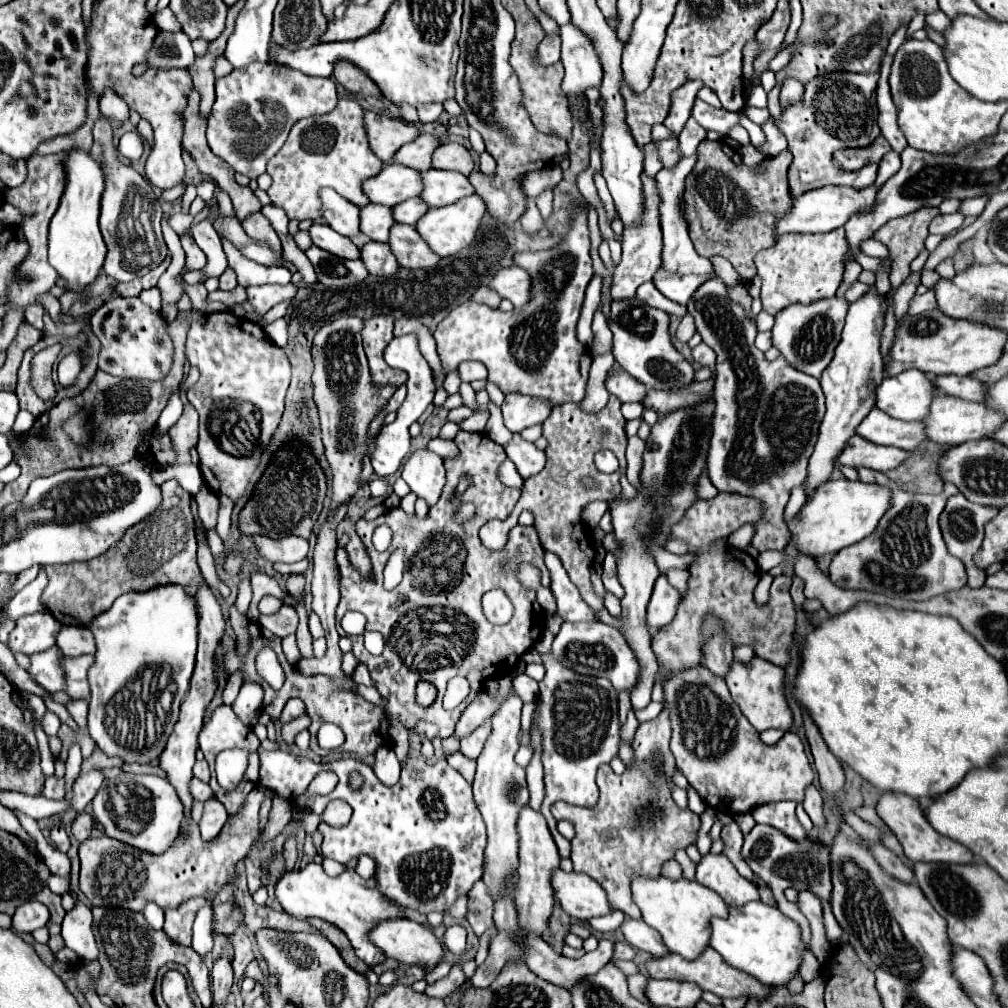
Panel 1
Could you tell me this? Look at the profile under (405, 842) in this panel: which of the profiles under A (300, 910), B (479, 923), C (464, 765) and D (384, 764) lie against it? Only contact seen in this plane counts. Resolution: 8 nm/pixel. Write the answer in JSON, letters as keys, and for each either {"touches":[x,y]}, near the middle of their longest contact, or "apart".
{"A":{"touches":[388,896]},"B":{"touches":[473,885]},"C":{"touches":[457,771]},"D":{"touches":[386,784]}}

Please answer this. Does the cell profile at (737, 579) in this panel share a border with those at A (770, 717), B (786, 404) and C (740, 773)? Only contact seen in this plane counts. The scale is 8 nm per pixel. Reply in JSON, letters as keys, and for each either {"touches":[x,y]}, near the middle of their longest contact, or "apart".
{"A":{"touches":[774,664]},"B":{"touches":[747,496]},"C":{"touches":[682,669]}}

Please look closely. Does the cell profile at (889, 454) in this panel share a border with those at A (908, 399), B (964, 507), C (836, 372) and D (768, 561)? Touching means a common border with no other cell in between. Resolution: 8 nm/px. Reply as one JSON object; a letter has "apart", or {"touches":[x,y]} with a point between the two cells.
{"A":"apart","B":"apart","C":{"touches":[843,449]},"D":"apart"}

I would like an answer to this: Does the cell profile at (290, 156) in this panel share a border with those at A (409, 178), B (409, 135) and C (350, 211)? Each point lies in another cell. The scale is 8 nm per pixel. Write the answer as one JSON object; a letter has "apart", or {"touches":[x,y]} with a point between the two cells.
{"A":{"touches":[366,180]},"B":{"touches":[368,140]},"C":{"touches":[337,194]}}

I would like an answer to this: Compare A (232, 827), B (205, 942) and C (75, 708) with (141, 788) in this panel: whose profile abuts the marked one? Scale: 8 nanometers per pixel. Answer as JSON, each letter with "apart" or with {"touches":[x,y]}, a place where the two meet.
{"A":{"touches":[140,848]},"B":"apart","C":"apart"}

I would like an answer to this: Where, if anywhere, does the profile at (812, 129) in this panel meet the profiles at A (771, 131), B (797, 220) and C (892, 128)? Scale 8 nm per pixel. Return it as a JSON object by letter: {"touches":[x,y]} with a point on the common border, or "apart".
{"A":{"touches":[784,137]},"B":{"touches":[834,185]},"C":{"touches":[876,104]}}

